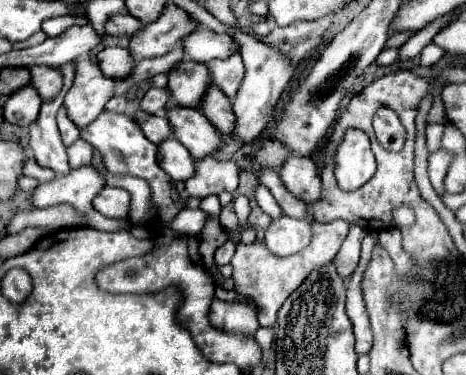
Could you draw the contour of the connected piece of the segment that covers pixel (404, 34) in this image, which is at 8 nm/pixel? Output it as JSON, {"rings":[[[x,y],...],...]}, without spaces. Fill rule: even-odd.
{"rings":[[[402,30],[402,32],[394,32],[390,38],[388,38],[388,42],[386,42],[386,48],[400,48],[402,44],[406,44],[408,42],[408,38],[412,38],[416,32],[414,30]]]}

